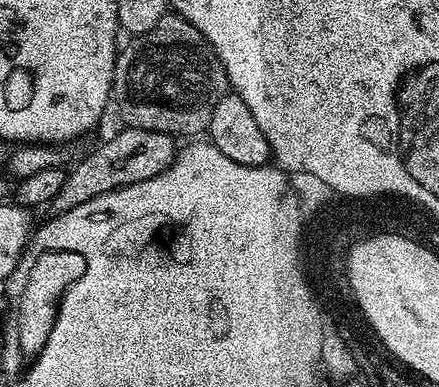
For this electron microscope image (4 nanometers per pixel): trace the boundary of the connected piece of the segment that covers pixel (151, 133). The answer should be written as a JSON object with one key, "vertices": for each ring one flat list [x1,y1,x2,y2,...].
{"vertices":[[128,126,120,130,122,132,117,132,110,140,103,141,98,148,91,149,85,157,82,155,68,169,66,181,51,203,54,213,75,210,75,206,83,206,83,202,91,202,91,198,99,198,99,194,114,192,123,186,153,178,155,174,171,166,175,155,174,137,155,130,139,130]]}

